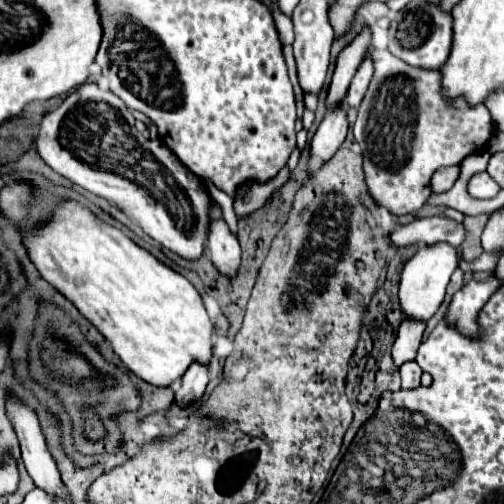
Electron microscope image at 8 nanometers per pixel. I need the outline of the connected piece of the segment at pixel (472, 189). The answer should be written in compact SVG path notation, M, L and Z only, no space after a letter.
M487 171L475 173L475 177L471 177L471 181L469 181L469 193L471 193L471 197L491 199L491 197L495 197L499 191L501 191L499 183L497 183Z

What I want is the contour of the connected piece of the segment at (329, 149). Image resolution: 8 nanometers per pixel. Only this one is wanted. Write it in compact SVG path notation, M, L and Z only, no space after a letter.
M337 107L329 115L325 115L317 133L313 135L309 149L311 159L319 157L323 163L327 163L345 141L345 135L347 135L347 117L345 111Z

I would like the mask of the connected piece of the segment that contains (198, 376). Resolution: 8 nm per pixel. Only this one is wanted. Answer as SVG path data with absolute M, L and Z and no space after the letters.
M199 361L191 363L191 367L185 371L185 375L181 379L181 385L175 387L175 401L179 405L187 405L187 403L197 401L203 395L207 383L209 383L207 365L199 363Z

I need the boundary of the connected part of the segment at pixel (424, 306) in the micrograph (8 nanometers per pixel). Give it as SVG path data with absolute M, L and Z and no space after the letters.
M435 243L429 247L421 247L403 267L401 273L401 287L399 287L399 301L401 301L401 309L407 317L411 319L421 319L421 321L429 321L435 311L439 309L439 305L443 303L445 297L445 289L447 283L453 275L453 271L459 267L459 253L457 247L453 247L451 243Z

